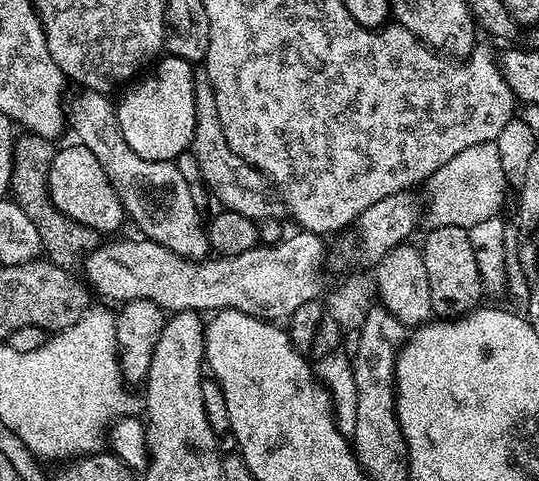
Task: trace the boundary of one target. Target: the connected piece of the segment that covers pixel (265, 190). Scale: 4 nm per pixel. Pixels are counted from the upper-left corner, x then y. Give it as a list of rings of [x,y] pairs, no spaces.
[[[205,67],[194,70],[195,83],[195,135],[192,144],[194,161],[198,164],[198,173],[210,193],[219,201],[221,208],[228,213],[244,215],[255,223],[263,223],[269,217],[283,216],[284,206],[276,196],[276,190],[259,169],[252,167],[224,139],[224,127],[220,127],[220,111],[216,108],[216,95],[208,79]]]

